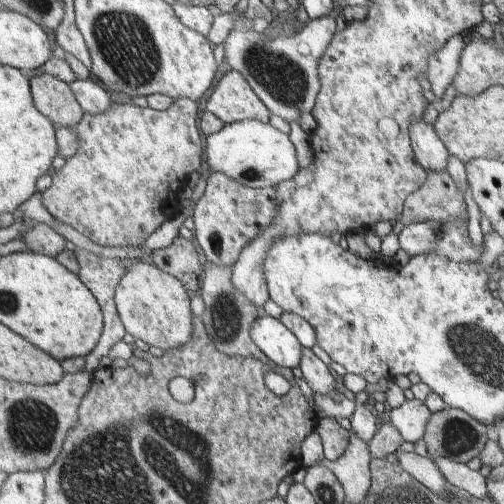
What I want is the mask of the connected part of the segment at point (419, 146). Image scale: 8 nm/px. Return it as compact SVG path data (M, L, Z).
M421 119L410 123L408 128L410 147L417 164L428 174L429 171L443 171L450 154L437 138L434 128Z

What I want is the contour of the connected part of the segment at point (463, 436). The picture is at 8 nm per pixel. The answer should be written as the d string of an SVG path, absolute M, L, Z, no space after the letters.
M447 406L443 410L432 413L427 419L421 440L424 440L426 456L431 460L443 457L453 462L466 463L481 452L487 438L485 425L482 422L477 422L462 410Z

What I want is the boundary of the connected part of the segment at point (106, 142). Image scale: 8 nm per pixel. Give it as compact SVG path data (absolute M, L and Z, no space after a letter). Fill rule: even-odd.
M187 98L176 99L164 111L151 106L114 103L110 111L101 115L85 112L75 127L80 134L80 151L74 157L61 160L51 174L51 186L43 192L47 210L98 245L141 247L163 222L180 210L179 191L186 186L189 174L198 172L203 164L203 136L197 116L195 100Z

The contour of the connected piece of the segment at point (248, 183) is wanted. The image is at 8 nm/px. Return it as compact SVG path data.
M257 119L226 124L215 134L206 137L205 156L213 172L226 174L239 184L253 189L276 187L300 171L297 150L289 135Z

